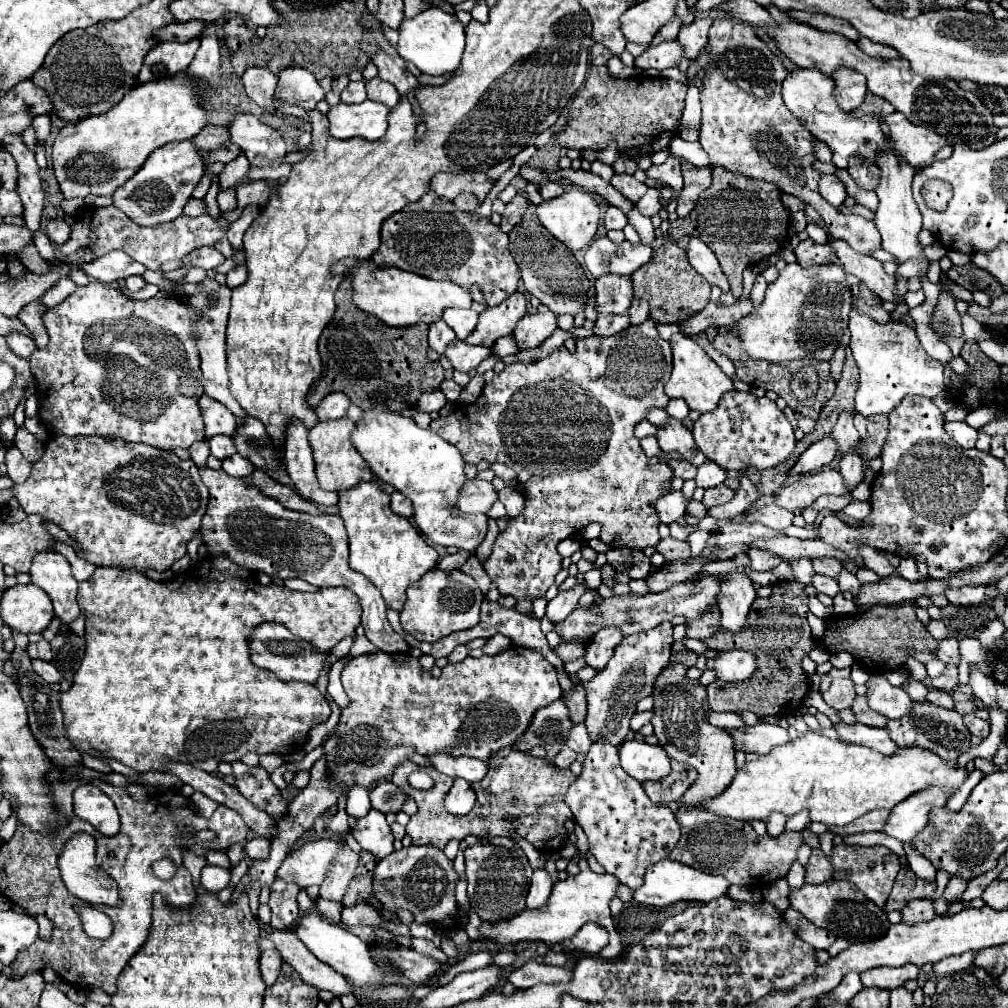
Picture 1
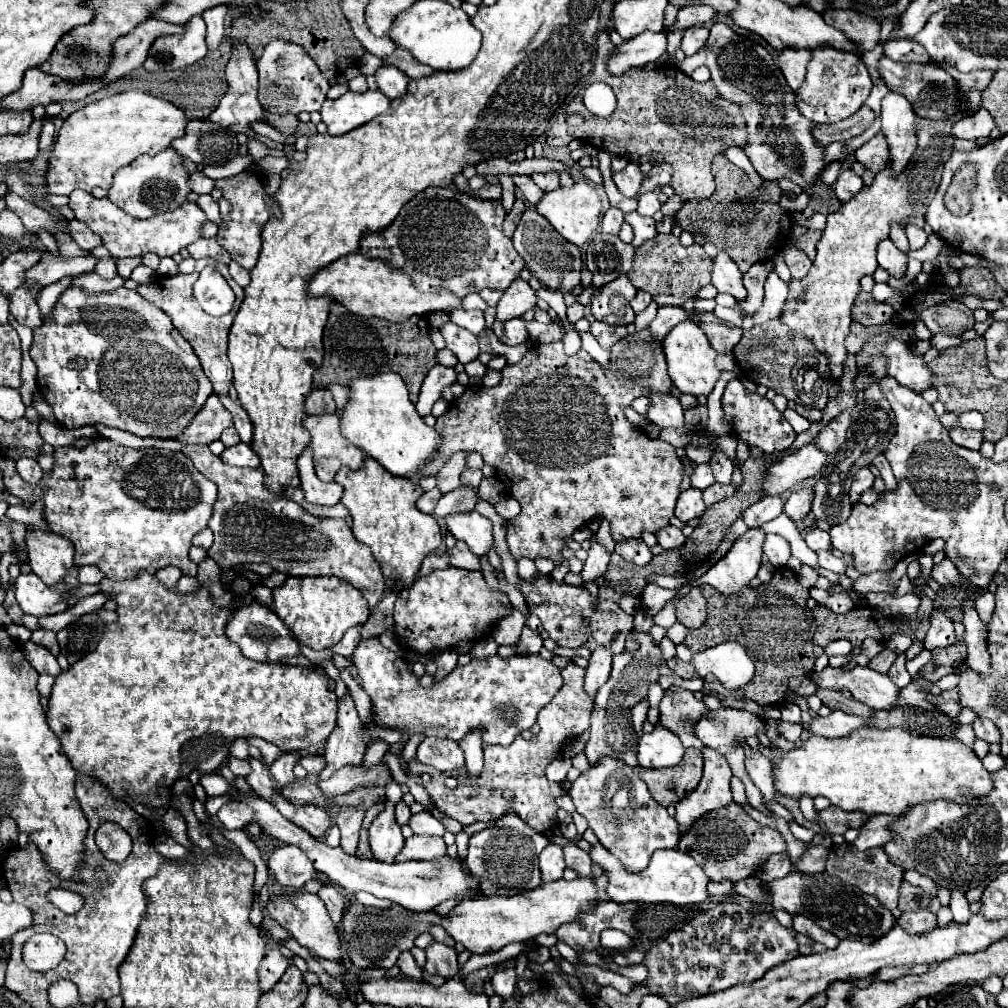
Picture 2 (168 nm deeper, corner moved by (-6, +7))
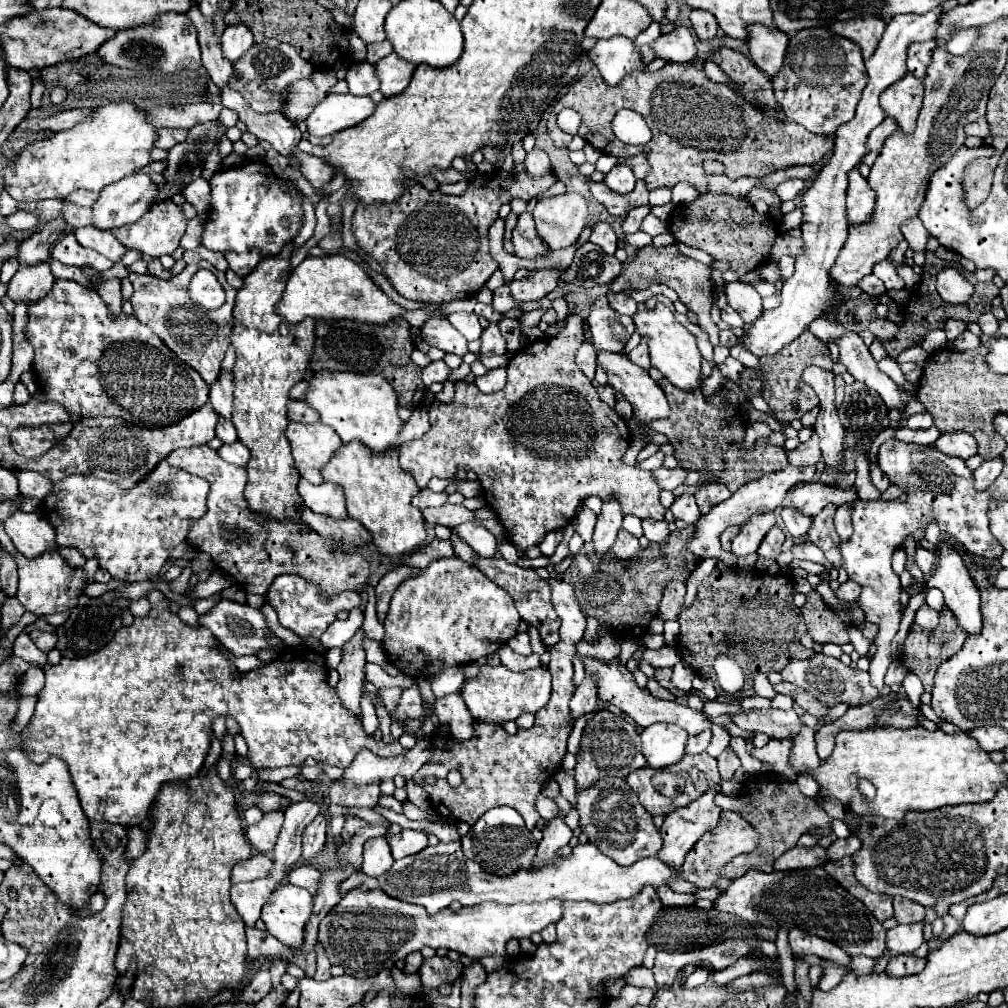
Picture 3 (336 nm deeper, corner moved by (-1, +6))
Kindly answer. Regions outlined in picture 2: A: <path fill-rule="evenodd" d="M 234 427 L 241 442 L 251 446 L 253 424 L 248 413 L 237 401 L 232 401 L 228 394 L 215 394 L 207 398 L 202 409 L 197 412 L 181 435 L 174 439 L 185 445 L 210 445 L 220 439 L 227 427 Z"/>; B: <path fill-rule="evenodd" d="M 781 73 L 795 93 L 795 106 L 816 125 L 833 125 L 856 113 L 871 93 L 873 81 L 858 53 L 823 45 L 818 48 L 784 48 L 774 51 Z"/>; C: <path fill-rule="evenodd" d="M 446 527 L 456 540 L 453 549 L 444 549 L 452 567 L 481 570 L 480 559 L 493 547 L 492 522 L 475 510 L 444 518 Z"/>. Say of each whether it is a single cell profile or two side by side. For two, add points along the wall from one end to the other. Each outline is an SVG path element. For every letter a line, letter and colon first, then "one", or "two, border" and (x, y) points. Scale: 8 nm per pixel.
A: two, border (218, 394), (220, 402), (232, 417), (233, 425)
B: two, border (809, 50), (810, 60), (806, 65), (802, 83), (794, 92)
C: two, border (458, 540), (462, 540), (479, 556)

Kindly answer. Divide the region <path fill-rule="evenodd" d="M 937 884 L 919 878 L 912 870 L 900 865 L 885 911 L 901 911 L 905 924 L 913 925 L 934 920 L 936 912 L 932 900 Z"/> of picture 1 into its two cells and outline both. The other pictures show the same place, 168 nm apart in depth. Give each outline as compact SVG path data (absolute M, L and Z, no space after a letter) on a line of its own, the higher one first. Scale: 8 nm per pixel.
M900 865L884 909L886 912L900 911L913 899L931 899L936 888L935 881L921 879L909 867Z
M928 898L913 899L900 911L903 914L902 922L909 925L934 920L936 915L932 900Z

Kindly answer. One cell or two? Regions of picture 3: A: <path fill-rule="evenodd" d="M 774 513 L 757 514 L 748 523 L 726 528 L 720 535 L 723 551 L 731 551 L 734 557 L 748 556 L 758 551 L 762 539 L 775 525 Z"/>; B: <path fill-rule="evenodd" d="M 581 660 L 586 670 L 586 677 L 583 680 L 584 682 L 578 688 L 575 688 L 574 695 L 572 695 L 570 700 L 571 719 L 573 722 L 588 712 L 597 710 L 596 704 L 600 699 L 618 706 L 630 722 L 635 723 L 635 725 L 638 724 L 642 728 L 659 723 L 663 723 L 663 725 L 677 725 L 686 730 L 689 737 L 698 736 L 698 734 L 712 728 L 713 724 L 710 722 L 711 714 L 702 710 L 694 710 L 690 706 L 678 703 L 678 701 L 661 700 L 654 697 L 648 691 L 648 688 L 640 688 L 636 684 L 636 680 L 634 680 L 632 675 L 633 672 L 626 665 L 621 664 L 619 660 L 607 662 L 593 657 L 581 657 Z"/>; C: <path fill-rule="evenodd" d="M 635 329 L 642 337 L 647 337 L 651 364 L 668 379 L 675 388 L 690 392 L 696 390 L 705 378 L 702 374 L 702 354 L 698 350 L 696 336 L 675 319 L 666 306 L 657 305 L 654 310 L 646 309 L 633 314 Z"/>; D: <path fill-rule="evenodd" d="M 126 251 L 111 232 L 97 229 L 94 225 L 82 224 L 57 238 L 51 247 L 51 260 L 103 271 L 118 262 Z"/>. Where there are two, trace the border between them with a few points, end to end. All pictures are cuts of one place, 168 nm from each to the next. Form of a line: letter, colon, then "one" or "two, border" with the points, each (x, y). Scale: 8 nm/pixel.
A: two, border (743, 524), (739, 532), (731, 540), (731, 550)
B: two, border (586, 676), (590, 674), (596, 678), (598, 699)
C: one
D: two, border (70, 230), (82, 245), (101, 253), (112, 263)

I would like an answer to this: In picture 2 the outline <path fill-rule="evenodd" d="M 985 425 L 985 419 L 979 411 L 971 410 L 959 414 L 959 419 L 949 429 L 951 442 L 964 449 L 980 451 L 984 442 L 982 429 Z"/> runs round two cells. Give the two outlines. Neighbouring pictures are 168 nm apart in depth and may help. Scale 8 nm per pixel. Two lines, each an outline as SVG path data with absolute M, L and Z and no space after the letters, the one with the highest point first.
M971 410L959 414L959 419L952 425L952 428L963 428L967 430L982 430L985 425L985 419L979 411Z
M960 427L950 428L949 437L955 445L972 451L980 451L980 447L984 442L982 430L967 430Z

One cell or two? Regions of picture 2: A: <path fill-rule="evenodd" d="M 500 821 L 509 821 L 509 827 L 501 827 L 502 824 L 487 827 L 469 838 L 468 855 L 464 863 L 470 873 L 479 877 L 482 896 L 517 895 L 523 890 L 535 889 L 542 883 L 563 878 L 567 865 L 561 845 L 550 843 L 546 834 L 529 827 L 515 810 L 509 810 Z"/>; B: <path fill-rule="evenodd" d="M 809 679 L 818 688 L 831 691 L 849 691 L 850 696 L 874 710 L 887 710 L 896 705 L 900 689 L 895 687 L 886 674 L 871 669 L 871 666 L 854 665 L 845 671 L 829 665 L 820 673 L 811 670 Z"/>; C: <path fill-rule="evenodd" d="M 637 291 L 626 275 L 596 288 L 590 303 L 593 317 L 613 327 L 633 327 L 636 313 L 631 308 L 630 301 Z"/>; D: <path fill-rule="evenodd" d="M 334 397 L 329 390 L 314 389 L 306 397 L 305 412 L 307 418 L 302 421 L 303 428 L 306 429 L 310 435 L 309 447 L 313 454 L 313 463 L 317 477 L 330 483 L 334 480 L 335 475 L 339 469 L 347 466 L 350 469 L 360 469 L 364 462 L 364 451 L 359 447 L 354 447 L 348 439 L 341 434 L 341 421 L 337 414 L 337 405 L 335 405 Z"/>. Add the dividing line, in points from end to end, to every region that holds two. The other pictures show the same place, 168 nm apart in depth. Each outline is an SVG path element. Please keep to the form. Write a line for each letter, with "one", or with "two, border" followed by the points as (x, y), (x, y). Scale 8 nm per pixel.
A: two, border (549, 842), (537, 856), (543, 882)
B: one
C: one
D: two, border (336, 413), (321, 414), (307, 416)

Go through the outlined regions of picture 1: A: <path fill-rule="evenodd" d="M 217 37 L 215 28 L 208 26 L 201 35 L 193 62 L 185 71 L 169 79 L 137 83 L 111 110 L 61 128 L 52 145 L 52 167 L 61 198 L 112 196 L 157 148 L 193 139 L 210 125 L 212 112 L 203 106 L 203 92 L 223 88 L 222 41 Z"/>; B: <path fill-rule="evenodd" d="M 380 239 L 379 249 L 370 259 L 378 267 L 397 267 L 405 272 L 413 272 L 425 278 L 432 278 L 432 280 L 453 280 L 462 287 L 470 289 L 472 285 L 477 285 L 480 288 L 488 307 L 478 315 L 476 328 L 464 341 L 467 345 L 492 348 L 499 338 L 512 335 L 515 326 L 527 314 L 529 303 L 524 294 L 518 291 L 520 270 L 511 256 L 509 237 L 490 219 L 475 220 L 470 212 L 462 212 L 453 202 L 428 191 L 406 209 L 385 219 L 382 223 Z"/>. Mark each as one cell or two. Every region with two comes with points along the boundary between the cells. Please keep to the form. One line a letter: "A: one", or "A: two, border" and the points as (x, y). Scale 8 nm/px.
A: one
B: two, border (517, 291), (515, 290), (498, 304), (488, 307)

